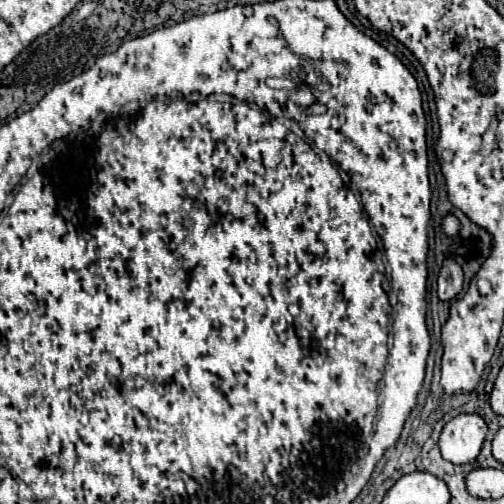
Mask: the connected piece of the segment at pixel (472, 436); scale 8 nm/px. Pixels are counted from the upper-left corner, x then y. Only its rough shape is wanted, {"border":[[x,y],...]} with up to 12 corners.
{"border":[[477,414],[445,424],[439,448],[447,462],[473,462],[487,436]]}

